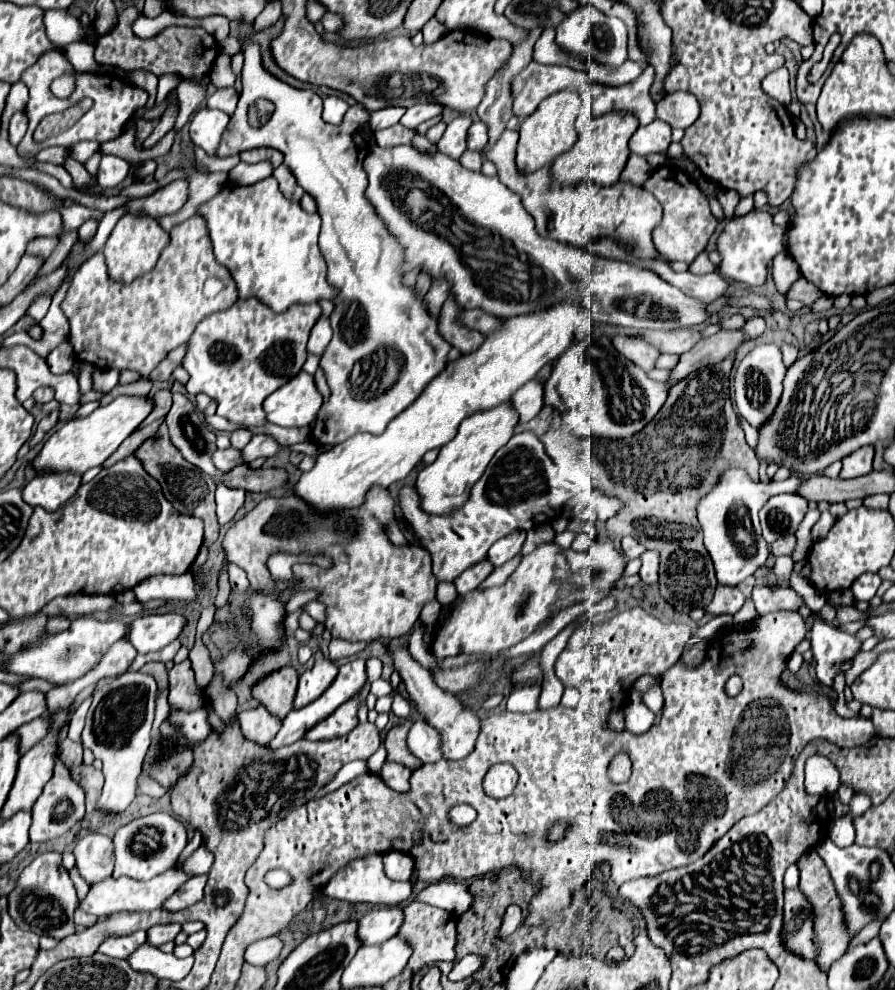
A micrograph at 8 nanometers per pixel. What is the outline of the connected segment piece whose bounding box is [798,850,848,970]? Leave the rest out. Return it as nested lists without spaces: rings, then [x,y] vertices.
[[[808,850],[808,854],[802,854],[798,866],[800,866],[800,892],[812,904],[814,912],[814,942],[818,950],[816,962],[822,970],[828,970],[830,964],[838,960],[848,946],[848,938],[844,938],[844,918],[840,914],[840,900],[836,900],[832,878],[828,874],[828,868],[822,866],[822,858],[816,854],[816,850]]]

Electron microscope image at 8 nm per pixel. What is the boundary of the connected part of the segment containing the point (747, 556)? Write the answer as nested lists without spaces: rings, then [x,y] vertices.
[[[728,470],[722,474],[720,482],[714,486],[712,492],[708,492],[700,504],[698,504],[698,522],[704,532],[704,546],[714,562],[718,584],[724,586],[738,586],[748,576],[754,576],[758,568],[766,564],[768,558],[768,544],[762,538],[760,522],[758,522],[758,510],[764,506],[764,502],[780,492],[794,492],[798,486],[804,484],[802,478],[790,476],[782,482],[752,482],[744,470]]]

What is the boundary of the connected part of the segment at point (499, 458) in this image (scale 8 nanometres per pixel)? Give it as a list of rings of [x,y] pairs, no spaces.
[[[520,432],[494,454],[486,472],[474,484],[470,500],[450,516],[442,518],[422,512],[414,488],[402,488],[398,504],[402,506],[404,518],[422,538],[420,546],[428,548],[432,554],[432,574],[436,580],[452,582],[466,568],[484,560],[498,538],[508,536],[514,530],[530,530],[552,522],[570,496],[572,492],[560,484],[556,466],[544,452],[544,444],[538,436],[534,432]]]

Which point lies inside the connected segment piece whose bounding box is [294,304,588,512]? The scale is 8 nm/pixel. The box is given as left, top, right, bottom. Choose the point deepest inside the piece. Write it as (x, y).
(512, 355)

